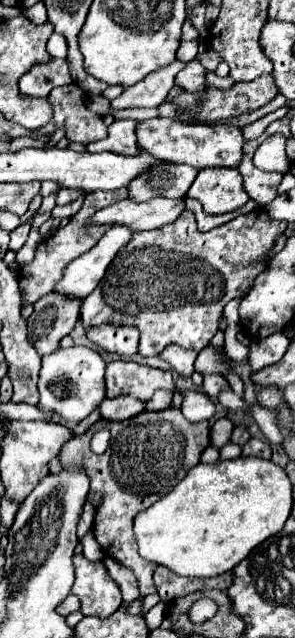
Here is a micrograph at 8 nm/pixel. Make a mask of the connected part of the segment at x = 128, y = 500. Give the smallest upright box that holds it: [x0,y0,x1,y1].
[59,407,209,597]

